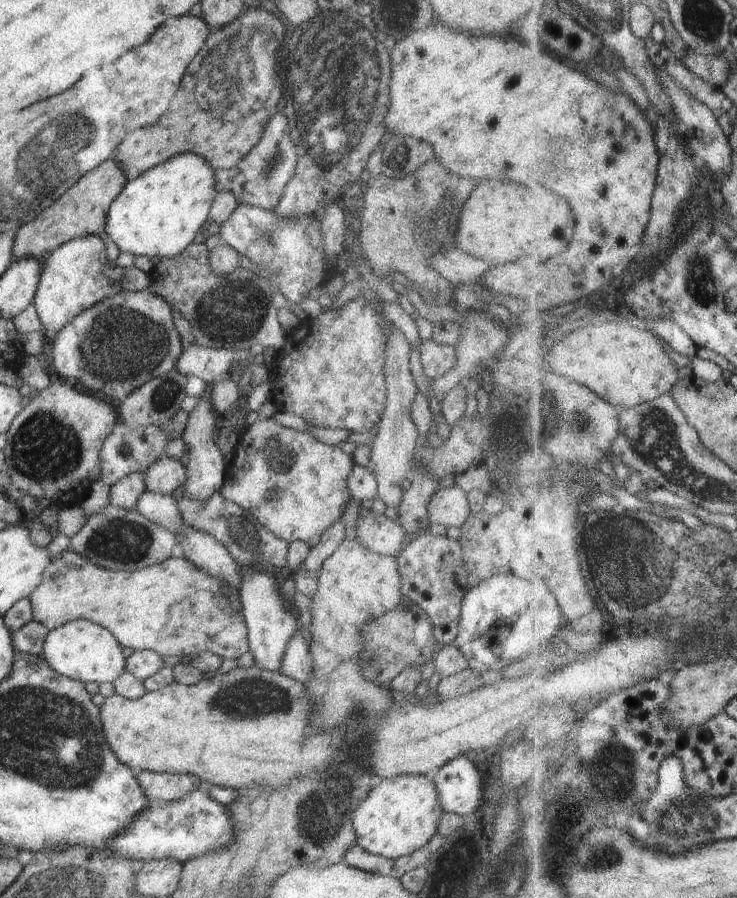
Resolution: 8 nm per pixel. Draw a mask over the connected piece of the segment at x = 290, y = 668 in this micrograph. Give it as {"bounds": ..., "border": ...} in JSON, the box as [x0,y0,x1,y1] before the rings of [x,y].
{"bounds":[277,633,313,683],"border":[[[294,633],[288,641],[277,672],[295,678],[299,683],[307,683],[313,677],[312,665],[305,634]]]}

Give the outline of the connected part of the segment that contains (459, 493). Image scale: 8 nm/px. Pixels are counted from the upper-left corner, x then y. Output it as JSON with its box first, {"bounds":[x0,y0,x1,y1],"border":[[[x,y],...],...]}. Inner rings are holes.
{"bounds":[427,486,471,528],"border":[[[459,486],[440,487],[432,496],[427,508],[431,523],[446,528],[460,528],[471,513],[467,493]]]}

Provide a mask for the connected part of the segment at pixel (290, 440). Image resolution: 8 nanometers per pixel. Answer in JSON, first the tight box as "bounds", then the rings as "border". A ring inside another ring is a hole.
{"bounds":[221,418,355,548],"border":[[[272,418],[260,419],[252,426],[245,427],[241,440],[246,450],[240,452],[244,456],[234,458],[233,462],[226,466],[221,488],[224,498],[241,506],[246,513],[250,512],[260,525],[269,530],[270,535],[276,535],[288,544],[302,541],[314,548],[320,542],[324,531],[343,514],[349,498],[346,481],[355,464],[353,458],[337,445],[326,445],[309,432],[284,427]],[[272,487],[276,488],[276,495],[268,500],[268,491]]]}

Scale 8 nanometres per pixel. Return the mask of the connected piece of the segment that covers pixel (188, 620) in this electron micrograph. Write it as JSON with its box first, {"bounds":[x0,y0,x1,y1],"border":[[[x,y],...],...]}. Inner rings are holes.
{"bounds":[29,549,249,659],"border":[[[68,549],[56,555],[56,557],[50,561],[50,564],[48,564],[47,569],[44,571],[40,584],[31,592],[29,599],[31,602],[33,620],[45,624],[49,629],[55,629],[72,620],[88,619],[89,621],[106,627],[109,632],[117,638],[117,641],[122,647],[128,646],[128,648],[132,648],[134,651],[153,650],[162,658],[164,656],[178,656],[178,658],[182,656],[194,657],[200,653],[208,652],[214,653],[223,659],[237,659],[249,651],[247,624],[245,623],[243,612],[241,611],[241,599],[237,595],[235,588],[232,585],[227,585],[214,575],[209,575],[205,570],[197,567],[192,561],[184,559],[180,554],[168,557],[166,560],[160,562],[160,564],[155,564],[143,568],[142,570],[128,572],[113,571],[96,566],[88,559],[81,557],[77,552]]]}

